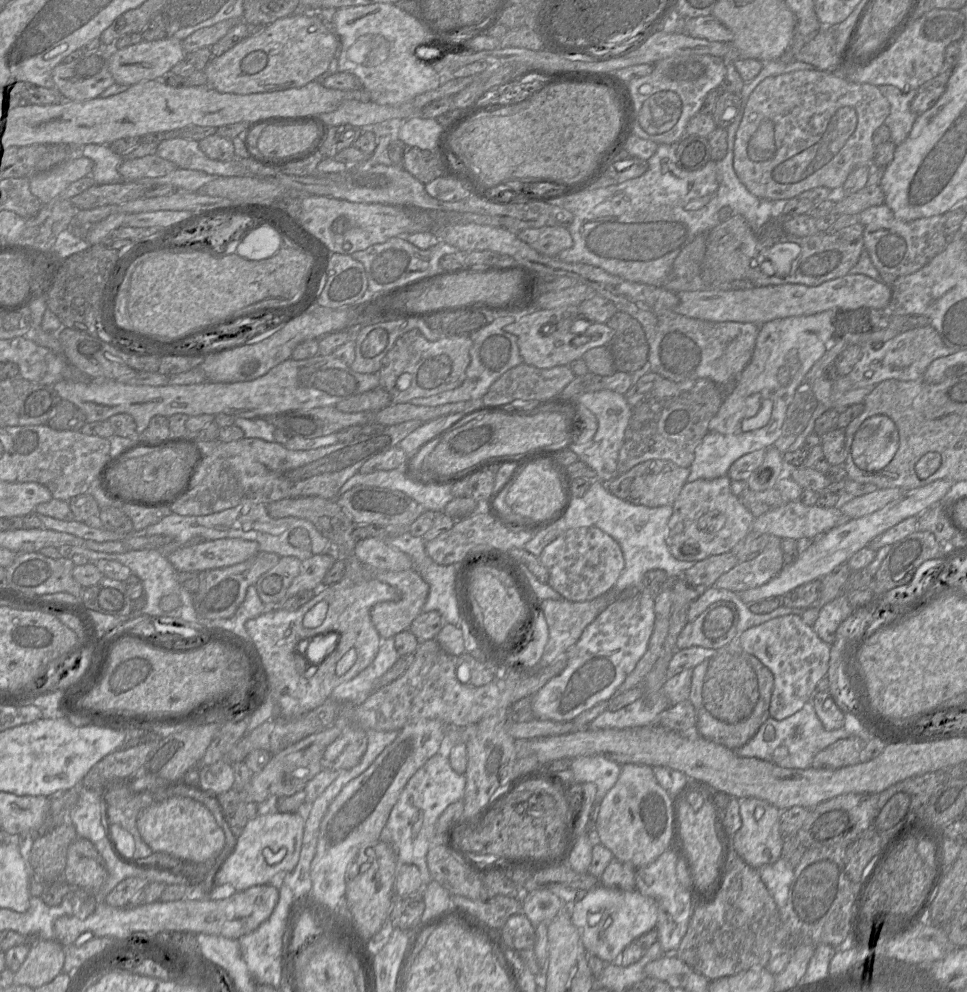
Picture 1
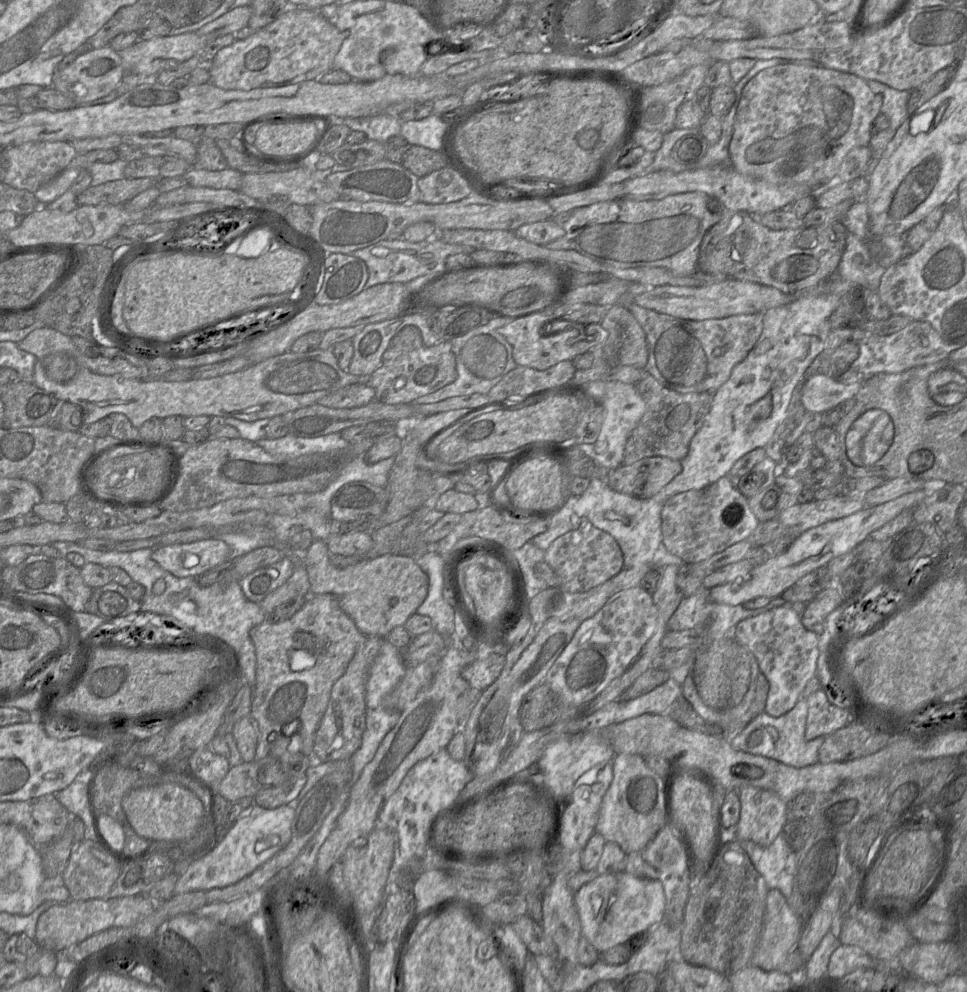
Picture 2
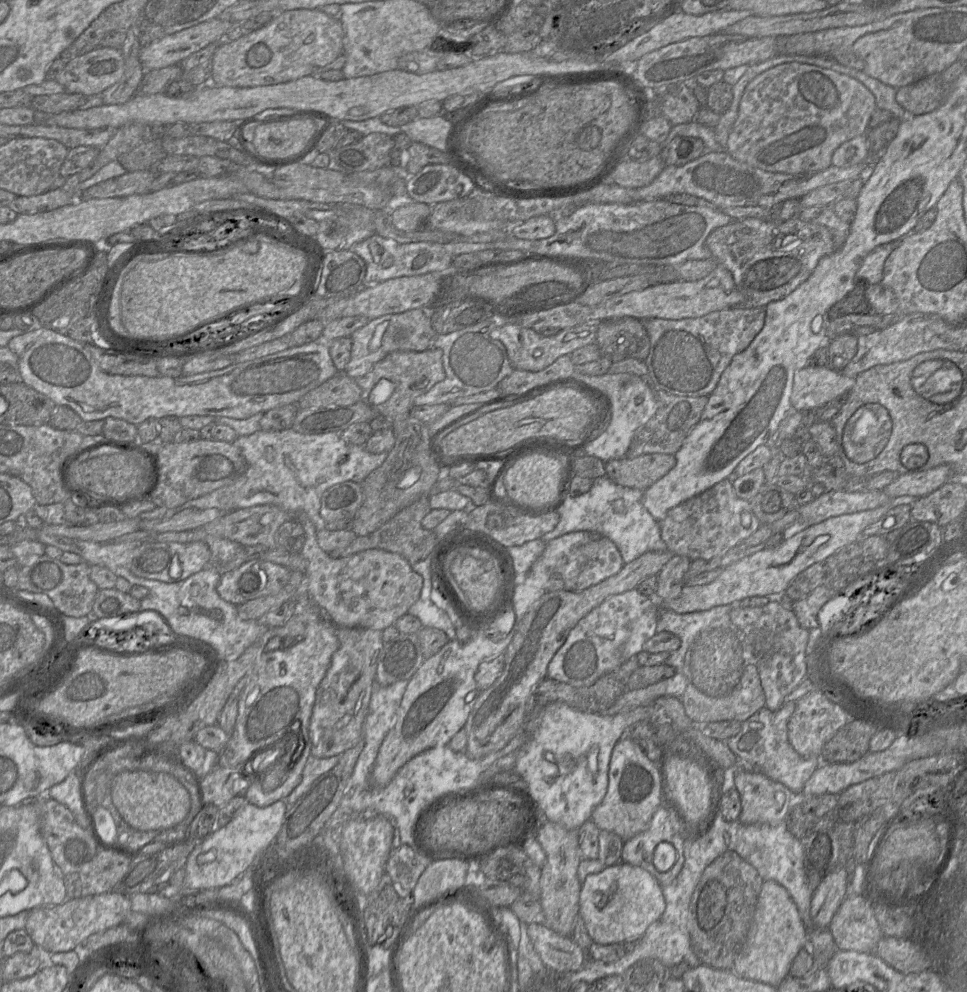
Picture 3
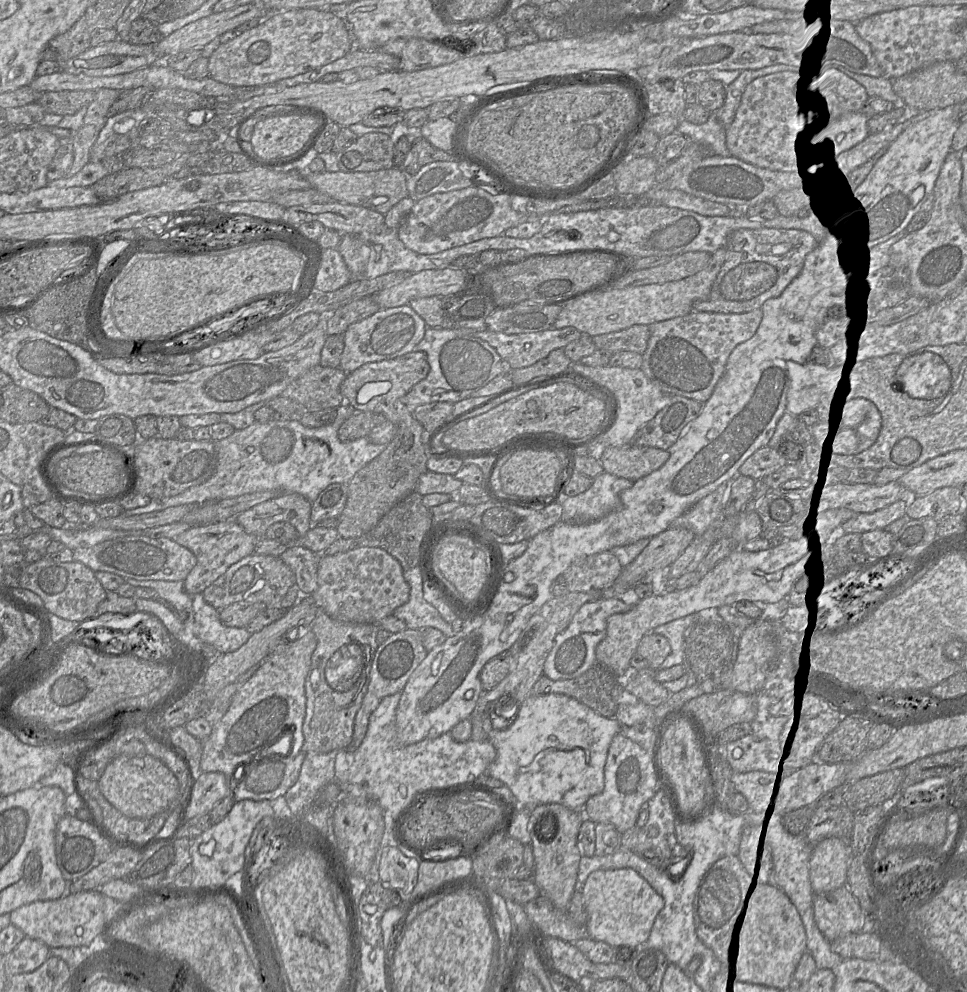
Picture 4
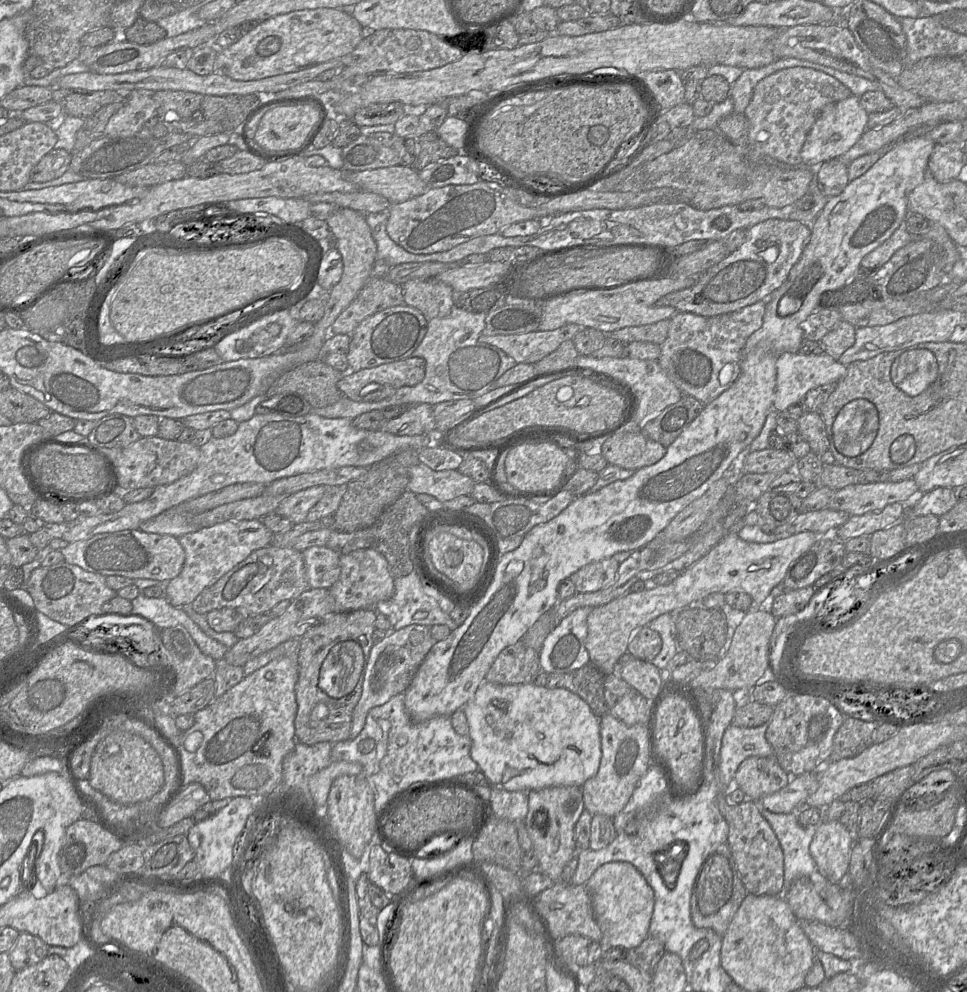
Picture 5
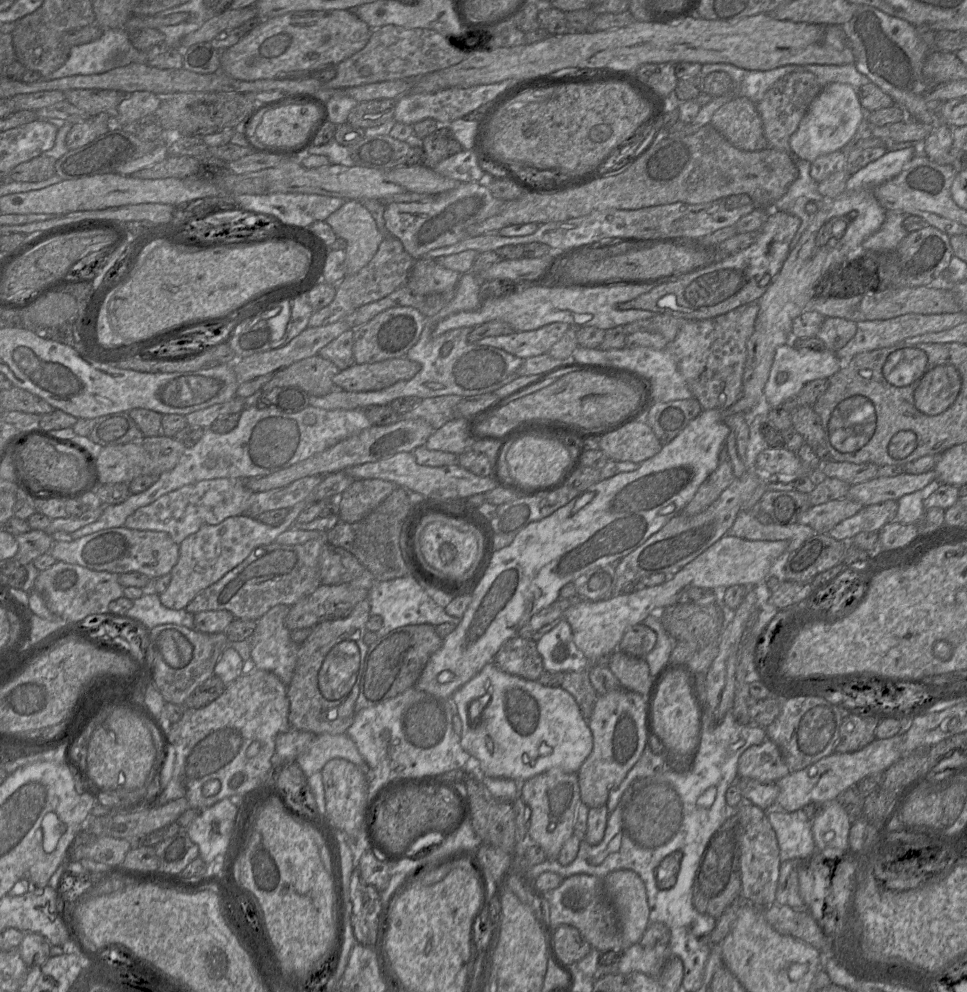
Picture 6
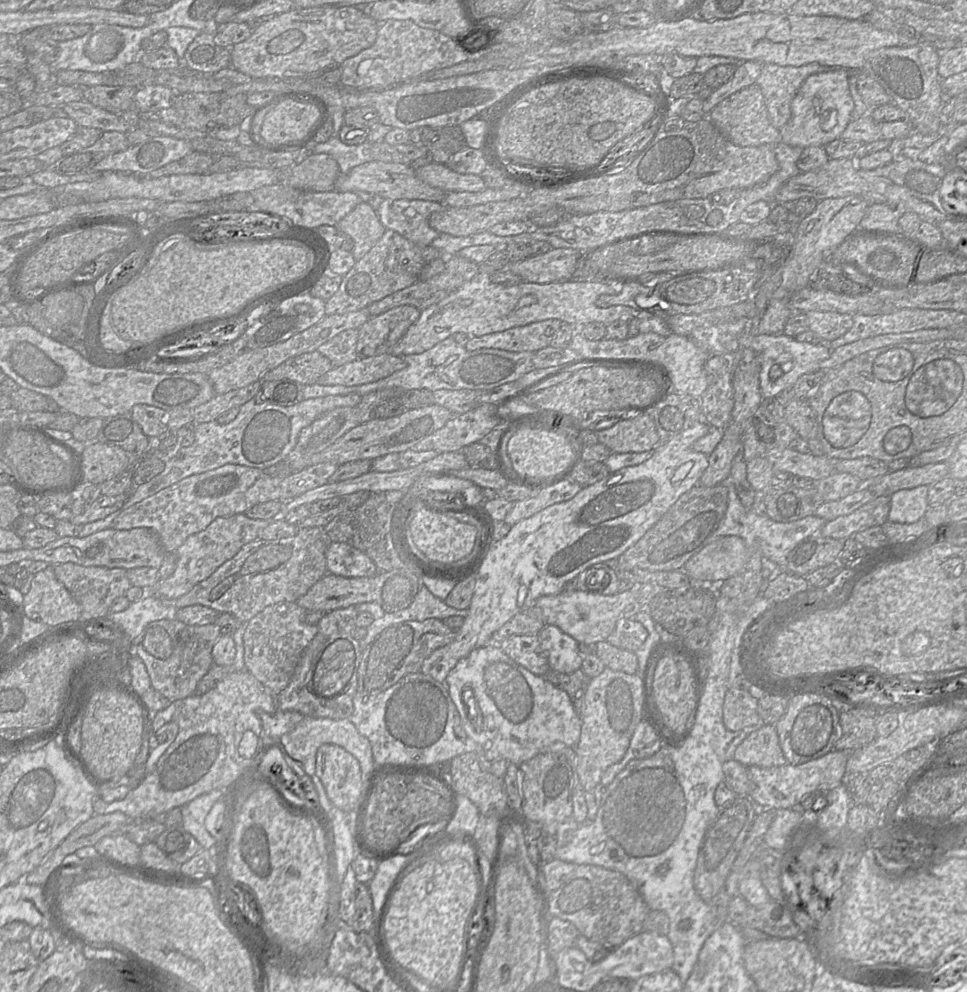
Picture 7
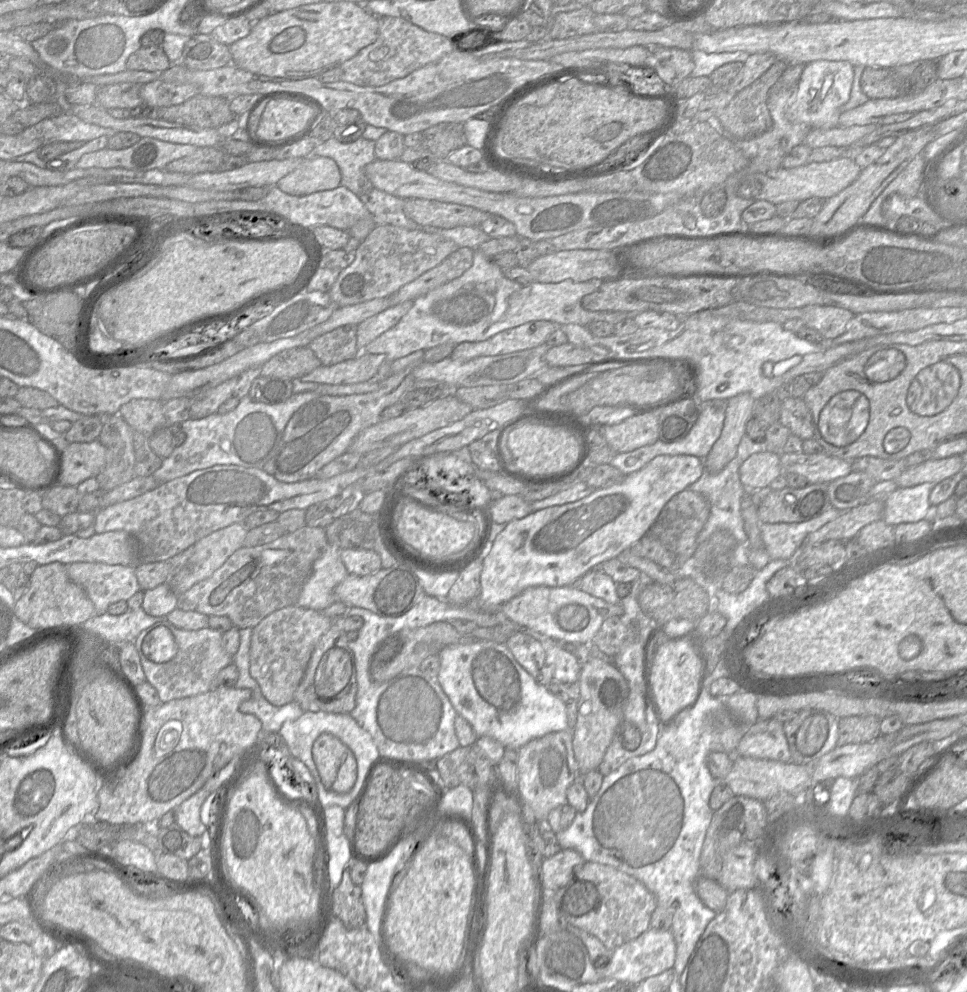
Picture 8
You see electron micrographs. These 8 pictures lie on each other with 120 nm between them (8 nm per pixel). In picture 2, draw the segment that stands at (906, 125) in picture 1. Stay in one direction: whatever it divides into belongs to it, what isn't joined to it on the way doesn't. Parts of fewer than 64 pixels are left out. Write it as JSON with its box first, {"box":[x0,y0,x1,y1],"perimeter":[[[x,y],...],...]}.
{"box":[867,80,910,130],"perimeter":[[[867,80],[867,85],[874,93],[882,95],[883,104],[880,112],[888,116],[890,127],[897,130],[908,118],[910,92],[891,88],[875,80]]]}

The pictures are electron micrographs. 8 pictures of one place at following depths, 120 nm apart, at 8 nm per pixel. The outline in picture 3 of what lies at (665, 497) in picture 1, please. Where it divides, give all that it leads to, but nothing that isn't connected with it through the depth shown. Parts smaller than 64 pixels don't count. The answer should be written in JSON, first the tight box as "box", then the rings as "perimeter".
{"box":[605,453,675,491],"perimeter":[[[653,453],[609,460],[605,462],[605,470],[615,483],[644,491],[665,476],[675,464],[674,455]]]}

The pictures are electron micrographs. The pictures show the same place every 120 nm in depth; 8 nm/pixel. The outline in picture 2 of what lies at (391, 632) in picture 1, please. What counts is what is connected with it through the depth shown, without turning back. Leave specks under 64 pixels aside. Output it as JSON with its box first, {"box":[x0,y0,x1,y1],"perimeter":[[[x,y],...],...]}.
{"box":[281,540,428,638],"perimeter":[[[313,540],[304,553],[299,553],[292,548],[284,548],[281,552],[283,557],[292,560],[294,569],[297,564],[305,566],[310,582],[310,595],[327,593],[337,597],[341,609],[354,621],[358,630],[365,636],[385,638],[394,627],[404,626],[407,619],[416,613],[428,593],[428,575],[411,556],[385,554],[362,560],[348,567],[337,568],[329,560],[330,554],[324,540]]]}

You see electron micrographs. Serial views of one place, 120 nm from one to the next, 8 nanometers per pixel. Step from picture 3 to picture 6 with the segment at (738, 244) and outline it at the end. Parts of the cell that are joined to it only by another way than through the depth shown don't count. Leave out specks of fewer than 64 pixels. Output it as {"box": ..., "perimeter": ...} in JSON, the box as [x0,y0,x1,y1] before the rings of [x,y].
{"box":[617,209,800,320],"perimeter":[[[777,209],[770,210],[759,237],[749,247],[724,255],[699,271],[653,286],[650,291],[630,301],[617,304],[617,308],[647,310],[683,320],[706,320],[758,301],[781,270],[800,224],[797,216]]]}

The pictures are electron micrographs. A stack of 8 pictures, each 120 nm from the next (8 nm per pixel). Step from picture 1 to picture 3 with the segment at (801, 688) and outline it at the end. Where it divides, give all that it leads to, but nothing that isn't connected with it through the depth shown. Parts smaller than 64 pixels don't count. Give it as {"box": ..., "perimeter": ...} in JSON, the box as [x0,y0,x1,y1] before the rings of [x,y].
{"box":[730,599,809,711],"perimeter":[[[771,599],[760,607],[734,606],[730,611],[730,621],[752,645],[765,694],[765,706],[771,711],[777,711],[784,704],[785,697],[806,678],[809,630],[799,624],[791,603],[786,599]]]}

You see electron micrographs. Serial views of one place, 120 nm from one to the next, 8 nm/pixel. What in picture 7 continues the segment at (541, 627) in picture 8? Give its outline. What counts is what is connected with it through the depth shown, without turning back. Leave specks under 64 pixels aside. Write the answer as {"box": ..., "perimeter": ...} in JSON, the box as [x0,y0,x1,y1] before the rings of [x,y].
{"box":[535,582,642,644],"perimeter":[[[635,582],[634,588],[629,591],[607,596],[580,590],[563,590],[556,595],[539,597],[535,602],[535,606],[541,609],[545,625],[557,626],[579,644],[596,644],[607,640],[619,619],[633,618],[642,610],[640,583]]]}

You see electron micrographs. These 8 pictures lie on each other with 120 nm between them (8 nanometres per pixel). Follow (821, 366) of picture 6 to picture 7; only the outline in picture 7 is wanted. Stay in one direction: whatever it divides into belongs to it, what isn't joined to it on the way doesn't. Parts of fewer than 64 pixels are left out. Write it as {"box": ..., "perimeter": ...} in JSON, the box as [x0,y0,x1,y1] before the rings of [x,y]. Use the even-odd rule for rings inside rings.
{"box":[739,331,831,398],"perimeter":[[[746,331],[740,335],[739,345],[741,350],[749,349],[759,357],[759,363],[761,366],[759,381],[763,398],[774,398],[783,390],[792,388],[802,375],[818,371],[820,369],[820,363],[828,359],[831,354],[831,350],[826,346],[799,342],[795,337],[789,337],[784,333],[776,335],[752,335]],[[788,361],[793,363],[793,368],[776,380],[772,380],[770,378],[771,367]]]}

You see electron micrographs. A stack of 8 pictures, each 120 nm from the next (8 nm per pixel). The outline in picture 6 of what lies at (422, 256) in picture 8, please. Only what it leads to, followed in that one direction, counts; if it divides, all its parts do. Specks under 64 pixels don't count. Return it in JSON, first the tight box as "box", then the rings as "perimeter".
{"box":[308,235,415,327],"perimeter":[[[392,235],[385,236],[370,262],[354,275],[346,275],[337,285],[333,301],[314,311],[308,327],[319,327],[345,319],[362,305],[380,300],[406,284],[415,259],[405,250],[401,241]]]}

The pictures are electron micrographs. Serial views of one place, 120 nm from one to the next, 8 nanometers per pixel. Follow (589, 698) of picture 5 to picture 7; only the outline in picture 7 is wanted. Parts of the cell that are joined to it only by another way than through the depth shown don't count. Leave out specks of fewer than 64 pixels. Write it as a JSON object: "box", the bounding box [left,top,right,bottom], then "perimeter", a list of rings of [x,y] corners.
{"box":[543,669,591,720],"perimeter":[[[578,669],[570,674],[549,670],[543,677],[556,688],[567,693],[577,716],[582,720],[582,707],[591,678],[582,669]]]}

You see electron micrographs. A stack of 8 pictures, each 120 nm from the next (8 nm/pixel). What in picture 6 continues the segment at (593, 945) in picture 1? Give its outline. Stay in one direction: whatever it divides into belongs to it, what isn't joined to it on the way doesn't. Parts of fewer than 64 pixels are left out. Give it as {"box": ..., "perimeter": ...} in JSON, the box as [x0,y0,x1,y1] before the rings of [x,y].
{"box":[603,870,650,949],"perimeter":[[[616,870],[603,879],[620,922],[624,949],[639,943],[650,924],[645,884],[632,870]]]}

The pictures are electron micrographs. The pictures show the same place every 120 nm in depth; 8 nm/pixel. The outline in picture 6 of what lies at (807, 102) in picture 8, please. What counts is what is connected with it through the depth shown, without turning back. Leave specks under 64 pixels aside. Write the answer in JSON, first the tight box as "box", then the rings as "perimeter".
{"box":[789,83,864,162],"perimeter":[[[830,83],[813,99],[808,110],[799,123],[797,130],[791,135],[789,144],[792,155],[796,158],[813,162],[817,157],[845,148],[856,136],[864,117],[856,88],[845,83]]]}

